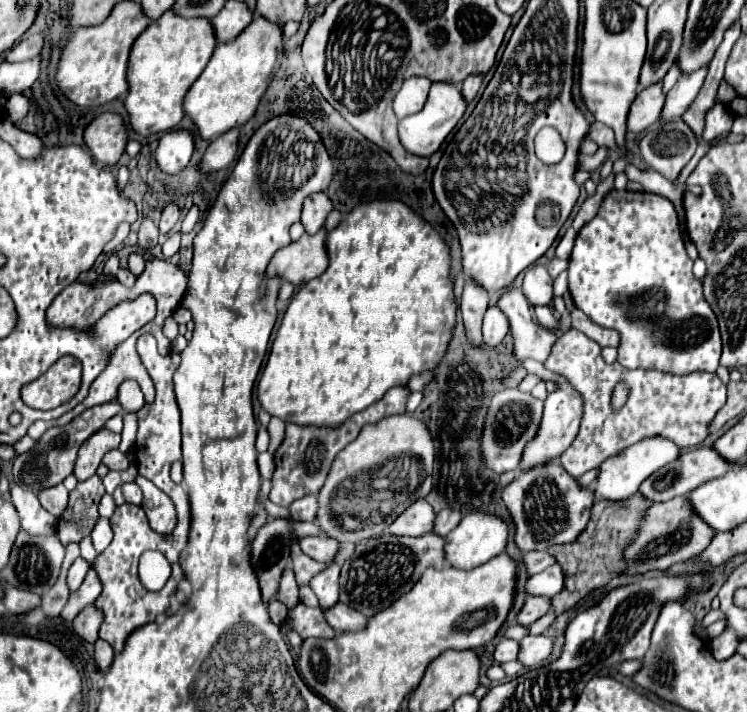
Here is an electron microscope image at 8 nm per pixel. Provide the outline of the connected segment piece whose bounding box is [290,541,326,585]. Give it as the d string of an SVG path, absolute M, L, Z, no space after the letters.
M296 541L290 543L290 556L292 561L292 569L296 573L296 583L298 585L308 585L308 581L318 575L318 571L326 569L326 565L306 557L306 553L302 553L299 544Z

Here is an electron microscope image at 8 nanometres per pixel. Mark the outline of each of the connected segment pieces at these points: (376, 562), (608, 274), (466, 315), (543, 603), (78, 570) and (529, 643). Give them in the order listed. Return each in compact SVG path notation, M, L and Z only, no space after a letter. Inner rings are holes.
M426 533L422 537L382 535L354 545L352 555L346 557L342 565L340 601L344 605L350 605L352 609L358 609L366 617L374 617L374 613L388 609L388 605L408 593L426 571L426 567L444 567L444 543L444 537L440 537L438 533Z
M610 189L596 217L578 231L570 259L572 269L568 265L568 285L574 305L594 323L620 333L618 363L622 367L658 369L674 375L718 369L722 351L718 321L702 295L702 283L692 275L692 259L684 249L678 215L666 197Z
M466 281L460 309L462 309L466 339L474 349L482 347L482 317L488 307L488 301L490 297L484 289L480 289L474 281Z
M528 597L522 611L518 613L518 623L522 625L532 625L534 621L538 621L542 615L546 615L550 611L550 599L546 597Z
M78 557L78 559L72 563L72 567L70 567L70 571L68 571L68 587L70 587L70 591L76 591L76 589L82 585L88 569L90 569L90 565L88 565L88 561L82 559L82 557Z
M528 635L522 641L522 649L520 649L520 661L528 667L540 667L544 661L548 661L548 657L552 655L554 649L554 639L546 637L546 635Z

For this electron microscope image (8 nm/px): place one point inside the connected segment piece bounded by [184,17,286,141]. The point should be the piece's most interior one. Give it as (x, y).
(226, 95)

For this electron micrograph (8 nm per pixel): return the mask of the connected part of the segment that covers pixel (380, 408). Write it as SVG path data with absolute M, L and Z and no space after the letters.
M394 387L386 393L386 397L382 397L382 401L378 401L376 405L370 405L370 409L364 409L362 413L356 413L354 417L350 417L350 421L346 421L344 425L336 427L336 429L320 429L320 427L300 427L300 425L286 425L286 437L282 441L282 445L278 447L276 455L274 455L274 463L276 463L276 471L272 475L272 491L270 491L270 501L280 505L280 507L290 507L296 499L302 499L306 495L318 495L318 491L322 489L332 461L334 457L350 443L358 437L360 429L366 423L376 423L382 417L388 415L398 415L398 413L406 413L406 397L408 397L410 389L404 387Z

